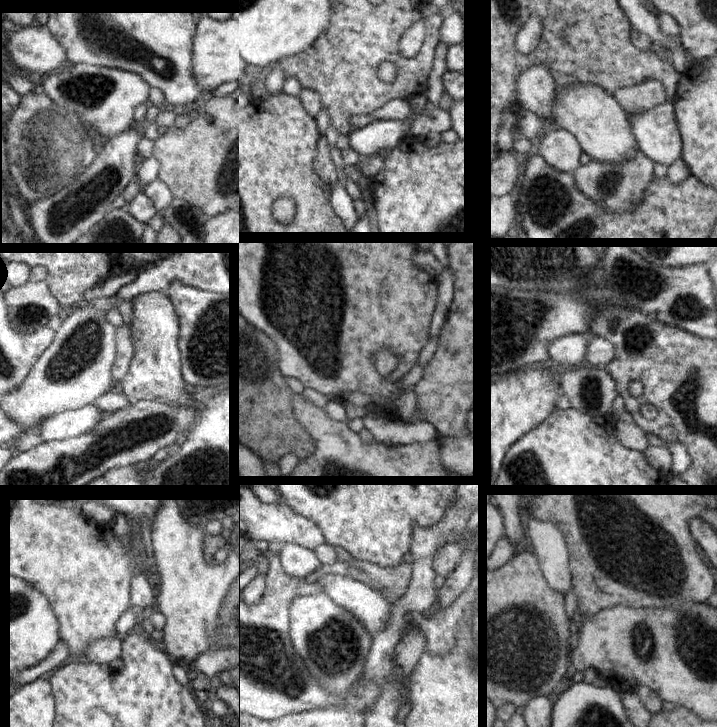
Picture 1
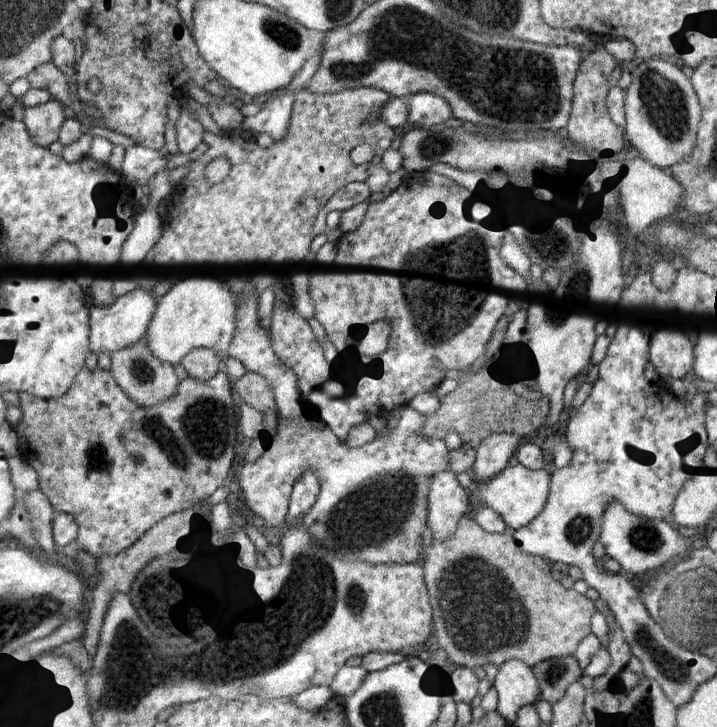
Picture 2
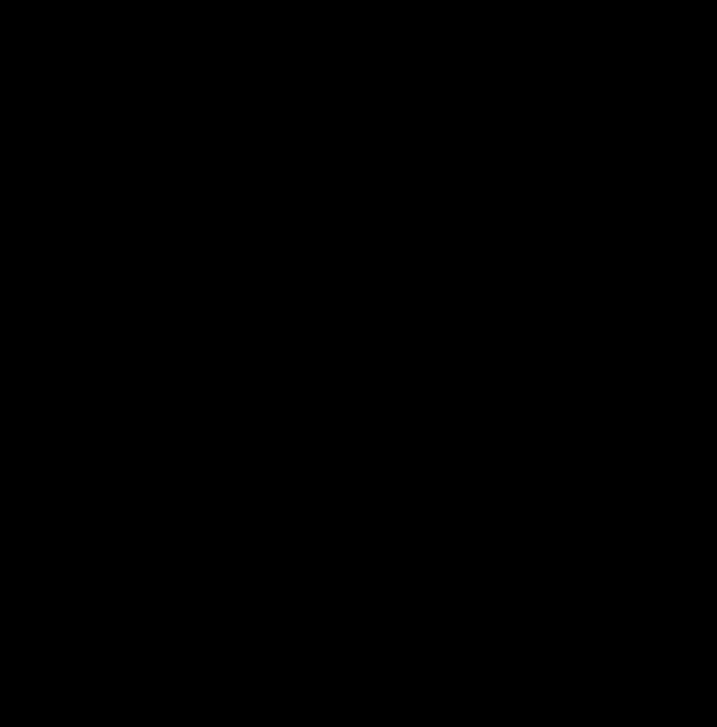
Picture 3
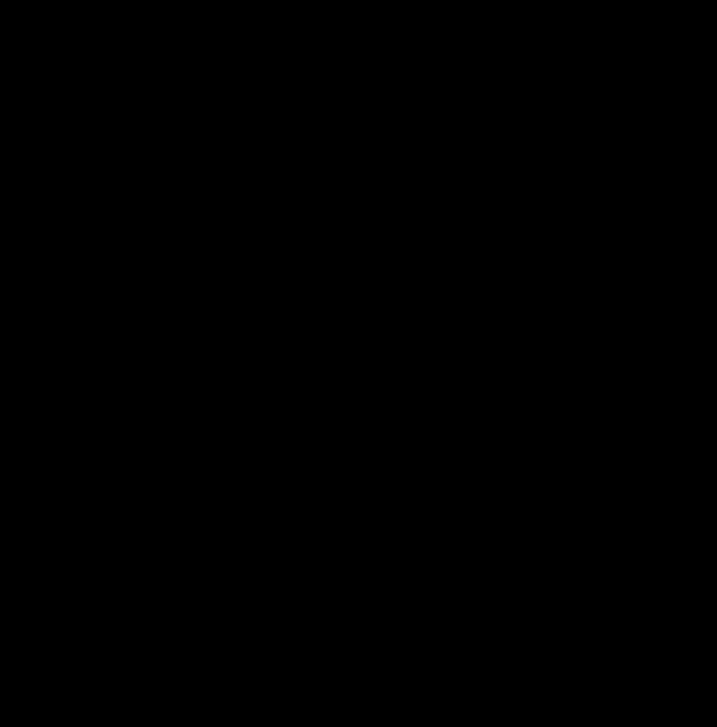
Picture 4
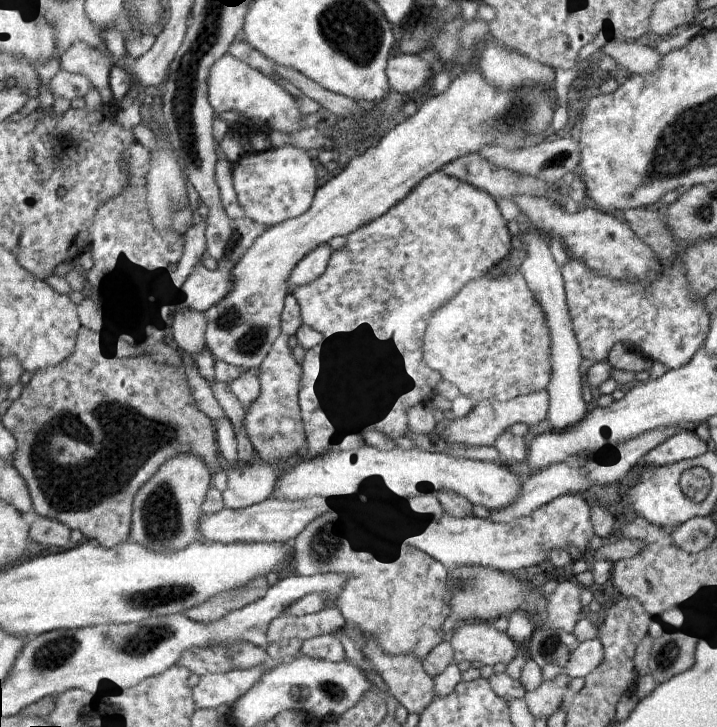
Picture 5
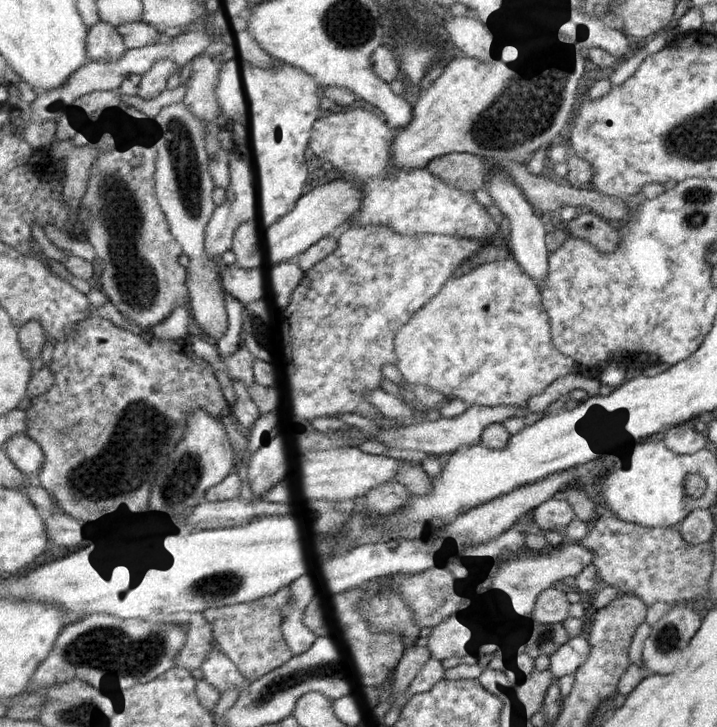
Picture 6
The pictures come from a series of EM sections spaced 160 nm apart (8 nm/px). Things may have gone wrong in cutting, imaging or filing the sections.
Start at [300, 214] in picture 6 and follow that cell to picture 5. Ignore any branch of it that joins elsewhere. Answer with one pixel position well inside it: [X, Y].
[471, 114]

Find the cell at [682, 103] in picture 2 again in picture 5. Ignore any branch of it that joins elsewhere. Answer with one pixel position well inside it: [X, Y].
[635, 59]

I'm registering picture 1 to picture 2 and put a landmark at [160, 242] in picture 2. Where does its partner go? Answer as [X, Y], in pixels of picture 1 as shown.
[337, 214]

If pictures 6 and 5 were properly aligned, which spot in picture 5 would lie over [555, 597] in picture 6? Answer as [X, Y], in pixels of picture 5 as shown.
[565, 595]

